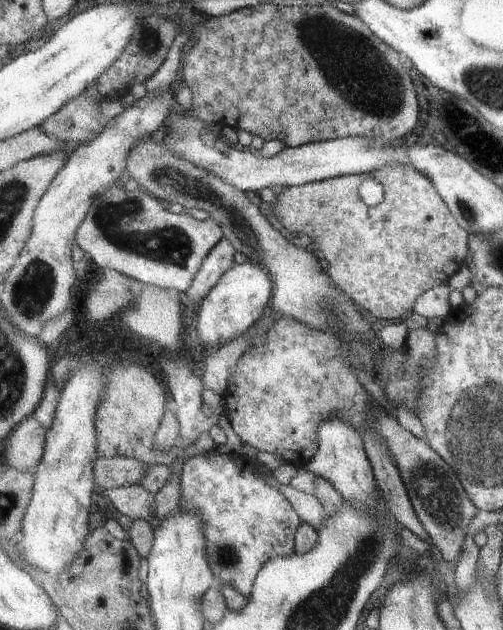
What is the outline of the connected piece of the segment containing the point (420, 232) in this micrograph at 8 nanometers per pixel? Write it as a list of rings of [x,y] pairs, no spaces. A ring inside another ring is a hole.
[[[392,164],[386,166],[384,171],[376,171],[376,173],[370,173],[370,175],[340,176],[324,181],[312,182],[303,186],[287,187],[276,196],[274,204],[270,205],[267,202],[261,201],[258,206],[260,207],[261,212],[270,219],[270,221],[275,223],[274,225],[279,226],[289,236],[297,233],[309,235],[312,241],[312,247],[316,248],[320,253],[320,256],[328,261],[329,267],[327,272],[331,275],[331,278],[340,285],[340,287],[346,291],[358,305],[362,306],[364,311],[369,312],[380,319],[390,319],[390,323],[392,322],[392,319],[404,320],[408,317],[412,312],[412,309],[414,309],[416,299],[418,299],[420,295],[424,295],[426,291],[434,290],[436,285],[448,281],[448,279],[464,265],[464,257],[466,257],[468,253],[467,233],[461,227],[458,227],[445,200],[438,195],[437,187],[433,184],[433,181],[414,166]],[[368,176],[378,179],[378,181],[384,185],[384,191],[386,191],[386,199],[384,199],[378,207],[368,207],[368,205],[360,199],[360,185],[368,179]]]

